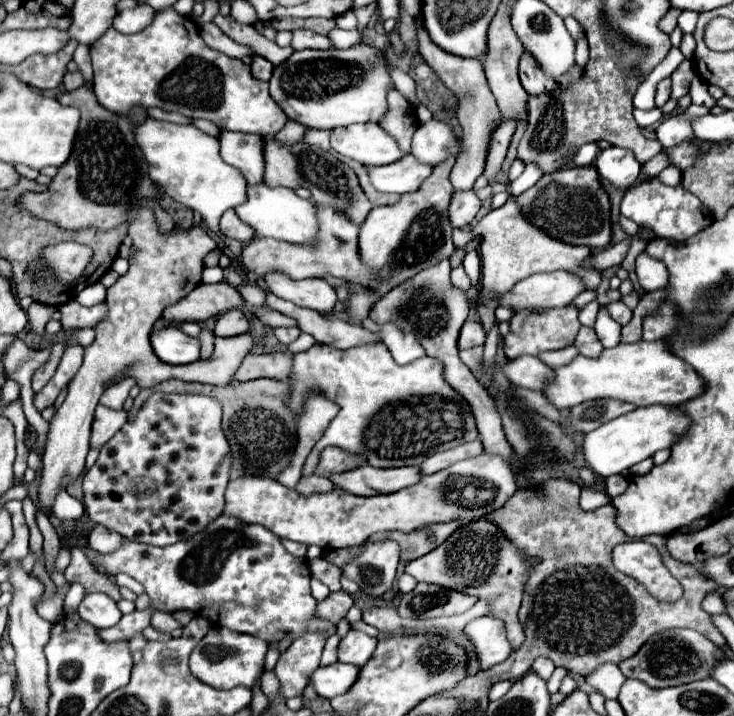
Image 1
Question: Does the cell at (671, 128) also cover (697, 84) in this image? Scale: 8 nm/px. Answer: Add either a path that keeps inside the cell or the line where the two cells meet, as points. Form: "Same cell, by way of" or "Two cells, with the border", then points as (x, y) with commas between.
Two cells, with the border (692, 103), (710, 109)

